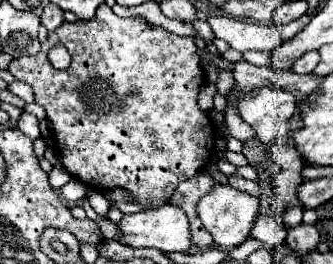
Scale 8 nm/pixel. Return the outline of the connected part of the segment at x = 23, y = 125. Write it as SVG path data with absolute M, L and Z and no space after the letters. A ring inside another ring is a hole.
M24 111L18 121L18 129L27 135L32 141L41 136L39 120L33 115Z

